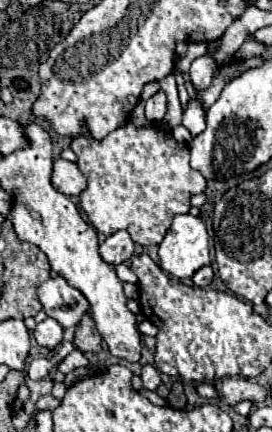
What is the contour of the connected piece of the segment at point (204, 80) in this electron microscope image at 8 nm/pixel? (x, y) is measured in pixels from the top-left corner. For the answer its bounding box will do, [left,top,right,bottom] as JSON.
[189,55,217,93]

